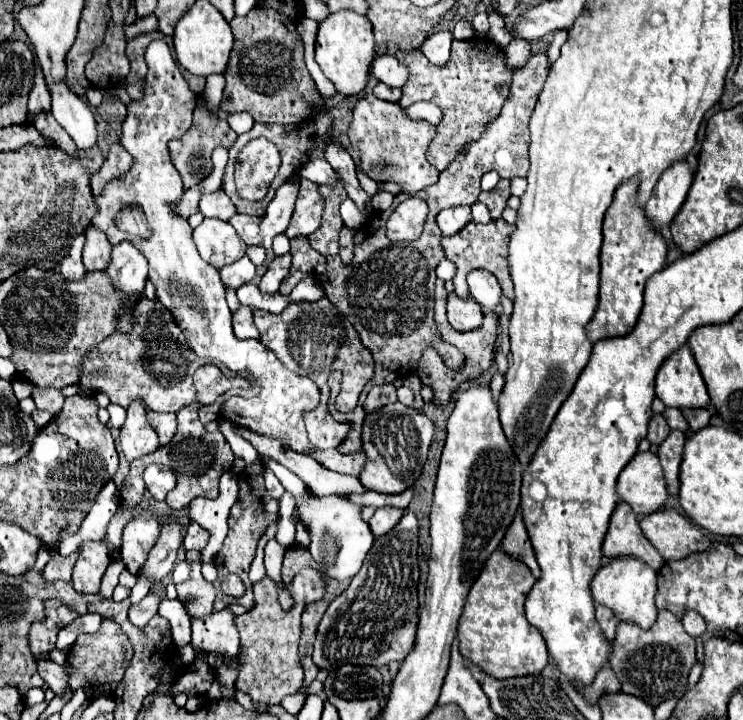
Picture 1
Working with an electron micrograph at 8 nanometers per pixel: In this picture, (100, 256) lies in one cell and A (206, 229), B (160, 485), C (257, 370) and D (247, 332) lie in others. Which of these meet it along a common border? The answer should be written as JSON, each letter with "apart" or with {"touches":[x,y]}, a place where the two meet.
{"A":"apart","B":"apart","C":{"touches":[104,233]},"D":"apart"}

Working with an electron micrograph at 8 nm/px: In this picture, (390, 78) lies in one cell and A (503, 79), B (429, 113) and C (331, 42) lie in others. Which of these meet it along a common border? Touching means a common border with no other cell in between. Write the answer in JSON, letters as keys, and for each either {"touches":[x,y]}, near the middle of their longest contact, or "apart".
{"A":{"touches":[406,67]},"B":"apart","C":{"touches":[370,63]}}

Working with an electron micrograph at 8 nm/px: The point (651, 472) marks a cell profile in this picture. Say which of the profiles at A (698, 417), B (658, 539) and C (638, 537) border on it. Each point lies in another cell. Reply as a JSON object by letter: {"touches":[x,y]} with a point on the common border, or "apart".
{"A":"apart","B":{"touches":[651,512]},"C":{"touches":[631,508]}}

